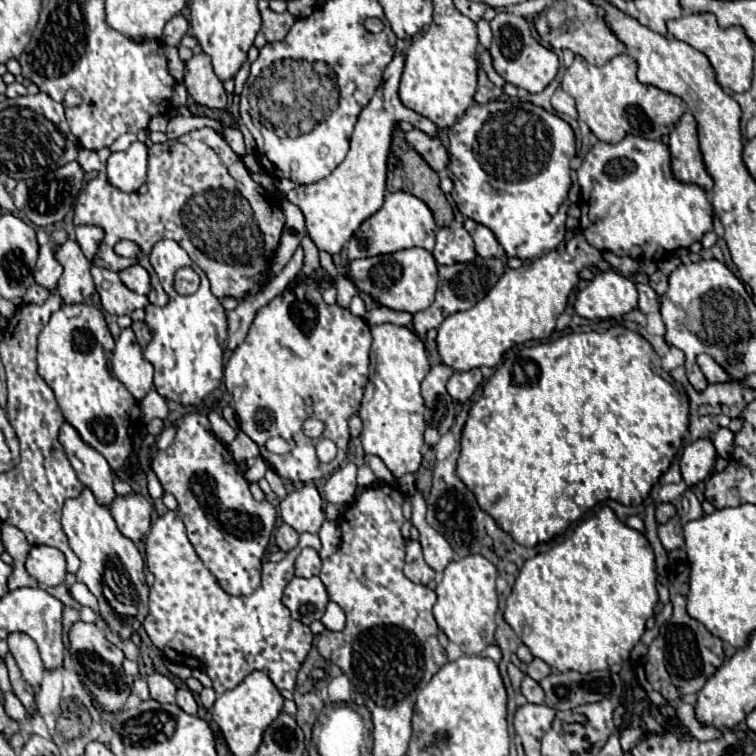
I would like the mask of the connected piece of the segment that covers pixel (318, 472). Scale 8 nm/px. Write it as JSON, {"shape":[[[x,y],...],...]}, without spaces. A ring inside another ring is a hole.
{"shape":[[[311,277],[299,279],[291,289],[285,289],[257,311],[245,341],[225,365],[223,383],[235,399],[239,429],[261,447],[263,459],[279,477],[293,483],[313,483],[341,467],[349,445],[347,421],[359,413],[369,377],[369,349],[371,331],[365,319],[355,317],[347,307],[327,305],[321,297],[319,281]],[[305,399],[313,399],[313,409],[305,407]],[[309,417],[327,423],[321,437],[337,445],[337,457],[331,463],[317,459],[317,439],[309,439],[301,431],[303,421]],[[269,437],[293,441],[295,449],[287,455],[275,455],[265,449]]]}

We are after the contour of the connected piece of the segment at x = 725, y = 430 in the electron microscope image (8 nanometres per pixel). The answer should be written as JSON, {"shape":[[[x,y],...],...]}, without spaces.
{"shape":[[[719,427],[717,435],[713,439],[713,445],[715,445],[719,457],[729,459],[733,455],[733,431],[729,427]]]}

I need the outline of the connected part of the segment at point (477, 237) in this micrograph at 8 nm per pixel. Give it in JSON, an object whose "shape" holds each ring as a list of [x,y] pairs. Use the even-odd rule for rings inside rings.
{"shape":[[[465,219],[465,229],[473,237],[479,257],[495,257],[501,253],[501,245],[489,227],[485,227],[473,219]]]}

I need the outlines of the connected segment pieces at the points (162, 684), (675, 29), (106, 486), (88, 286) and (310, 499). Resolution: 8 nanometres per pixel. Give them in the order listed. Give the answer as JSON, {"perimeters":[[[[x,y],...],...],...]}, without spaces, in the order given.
{"perimeters":[[[[153,673],[147,677],[147,683],[149,683],[149,691],[151,691],[151,697],[159,703],[175,703],[175,691],[177,687],[161,673]]],[[[703,13],[703,15],[683,15],[681,19],[673,19],[667,23],[669,33],[695,47],[697,51],[705,53],[717,71],[717,81],[721,83],[723,89],[729,89],[733,93],[745,93],[751,87],[751,77],[753,77],[753,43],[749,41],[745,29],[741,27],[729,27],[721,29],[717,25],[717,19],[713,13]]],[[[67,421],[59,429],[59,441],[79,481],[95,493],[99,503],[111,505],[111,501],[115,499],[115,491],[113,469],[109,467],[107,459],[101,453],[97,453],[91,445],[87,445],[77,433],[77,429],[73,429],[73,425],[69,425]]],[[[67,239],[65,243],[55,247],[55,257],[63,265],[63,275],[59,279],[57,291],[61,293],[63,303],[85,303],[91,299],[95,285],[91,277],[91,263],[83,255],[81,247],[75,239]]],[[[305,485],[287,493],[279,505],[281,517],[287,525],[291,525],[299,533],[317,533],[325,515],[323,515],[323,499],[315,485]]]]}

